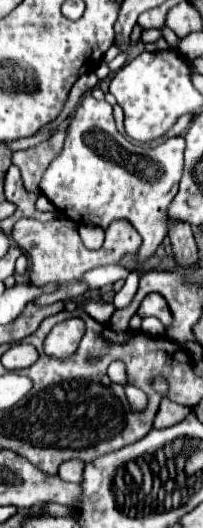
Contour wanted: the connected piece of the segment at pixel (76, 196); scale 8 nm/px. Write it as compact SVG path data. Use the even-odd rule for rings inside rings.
M84 94L80 100L78 110L74 112L74 118L68 126L68 136L64 142L62 154L48 166L44 172L42 192L48 196L48 200L56 206L58 212L66 214L66 218L84 224L84 218L90 218L94 224L106 228L116 218L126 218L142 236L142 248L140 256L148 258L156 252L156 248L166 238L166 218L168 218L168 206L174 200L178 192L178 182L182 176L182 152L184 152L184 138L168 138L158 146L136 146L128 142L114 124L112 106L108 102L98 102L92 94Z

